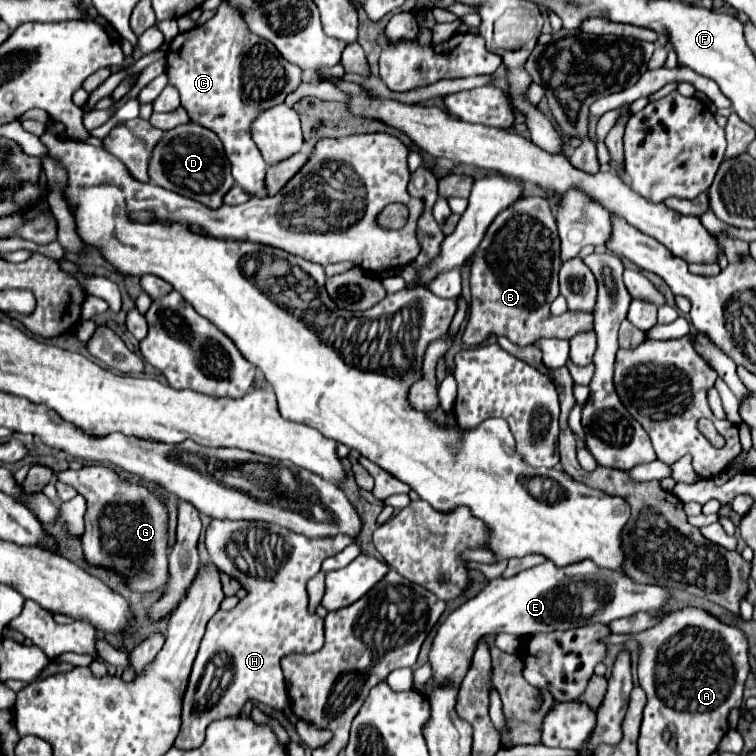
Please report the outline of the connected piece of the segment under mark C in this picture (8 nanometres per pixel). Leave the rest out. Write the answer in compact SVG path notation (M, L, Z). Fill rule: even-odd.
M223 1L207 23L187 33L179 33L167 53L169 83L181 93L181 105L187 109L189 119L217 133L223 143L225 155L231 163L231 173L237 185L263 197L265 169L257 145L249 137L249 121L261 111L285 101L285 97L301 83L301 69L281 57L269 43L249 31L243 11Z

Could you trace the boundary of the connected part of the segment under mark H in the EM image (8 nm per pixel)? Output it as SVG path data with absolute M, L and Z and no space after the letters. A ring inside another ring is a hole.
M211 521L205 539L209 557L223 573L239 581L247 597L231 611L217 611L207 623L193 663L189 689L183 697L183 723L175 741L177 749L197 749L211 721L229 715L237 717L249 699L279 711L289 704L279 665L281 657L285 653L313 653L323 645L323 619L309 611L305 585L327 557L351 543L355 543L355 539L349 535L309 539L265 521ZM231 543L239 543L239 549L231 549Z

